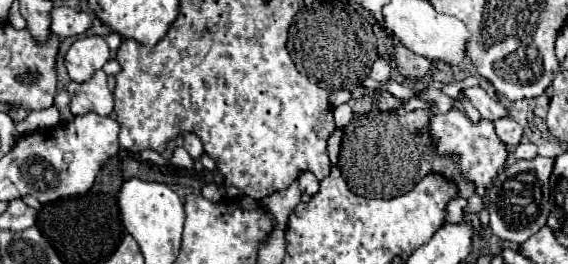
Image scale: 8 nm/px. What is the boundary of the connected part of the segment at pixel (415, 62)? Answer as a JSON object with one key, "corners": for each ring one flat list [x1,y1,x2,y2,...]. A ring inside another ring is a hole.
{"corners":[[393,39,393,47,395,47,395,51,391,55,397,63,397,69,399,69,401,75,405,75,409,79,409,83,415,83,417,79,433,73,433,65,431,65,429,59,411,53,407,47,397,43,397,39]]}

